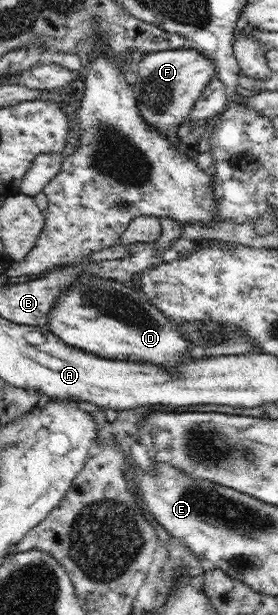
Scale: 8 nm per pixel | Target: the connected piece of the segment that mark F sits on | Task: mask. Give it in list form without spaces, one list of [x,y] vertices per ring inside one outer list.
[[[188,46],[146,53],[137,64],[138,80],[131,84],[131,89],[136,95],[139,111],[150,126],[164,135],[174,132],[182,125],[206,85],[216,78],[214,61]]]

